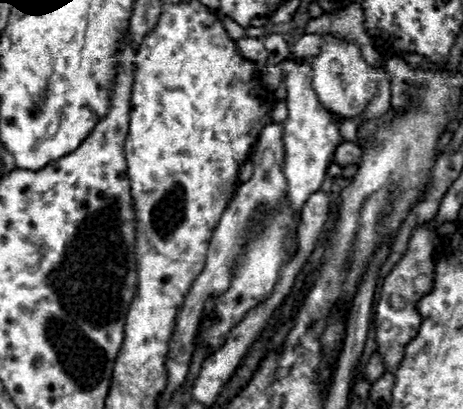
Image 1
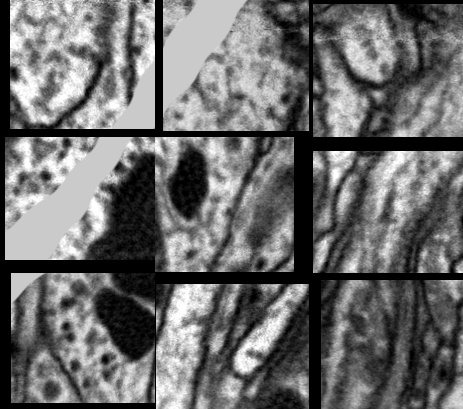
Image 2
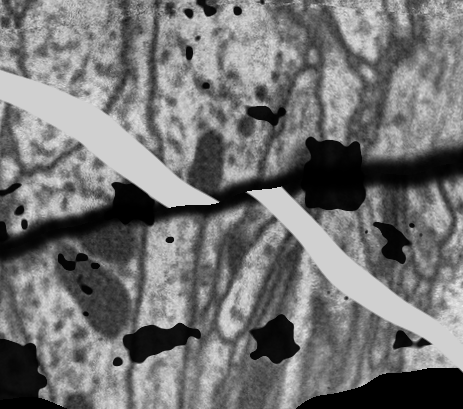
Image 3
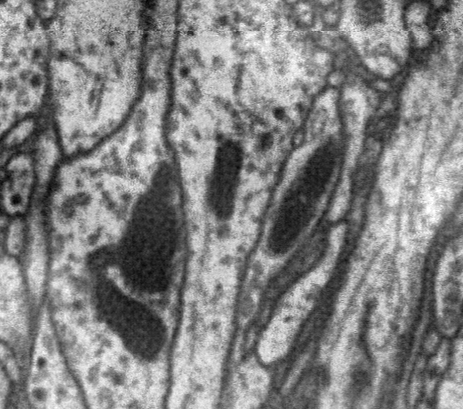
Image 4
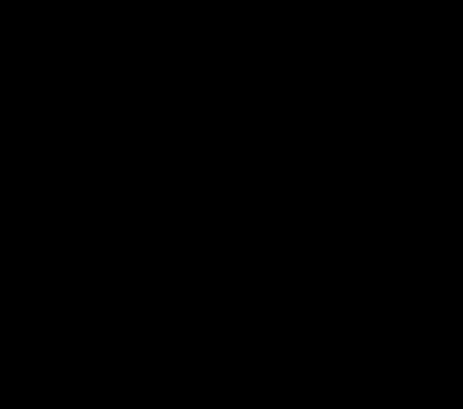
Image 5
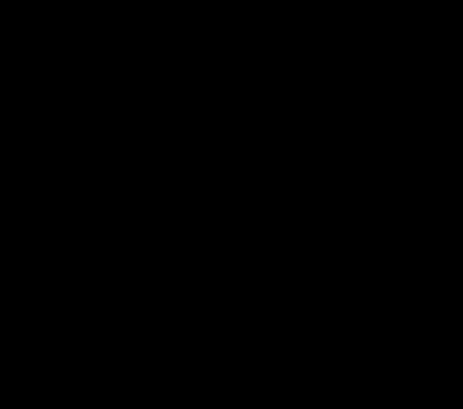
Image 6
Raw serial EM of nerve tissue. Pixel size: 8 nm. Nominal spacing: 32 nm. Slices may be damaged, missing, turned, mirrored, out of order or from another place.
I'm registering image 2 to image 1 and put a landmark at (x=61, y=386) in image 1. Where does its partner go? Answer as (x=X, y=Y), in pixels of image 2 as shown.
(x=113, y=357)

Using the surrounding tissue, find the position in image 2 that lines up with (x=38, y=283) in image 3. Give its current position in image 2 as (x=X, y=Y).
(x=75, y=321)

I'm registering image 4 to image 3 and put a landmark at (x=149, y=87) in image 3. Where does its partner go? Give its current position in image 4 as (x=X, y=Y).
(x=168, y=101)

